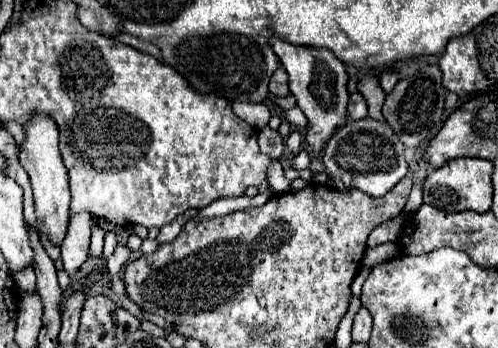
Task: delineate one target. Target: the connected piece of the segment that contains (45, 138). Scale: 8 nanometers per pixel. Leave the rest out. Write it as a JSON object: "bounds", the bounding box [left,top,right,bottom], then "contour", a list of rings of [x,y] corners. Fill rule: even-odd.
{"bounds":[20,113,70,247],"contour":[[[34,113],[30,123],[24,127],[26,139],[20,149],[20,165],[30,177],[32,189],[34,189],[34,207],[36,207],[36,221],[38,229],[48,237],[48,241],[56,247],[62,245],[66,233],[68,233],[68,221],[70,221],[70,187],[68,187],[68,173],[62,163],[60,151],[58,151],[58,129],[56,123],[42,113]]]}

